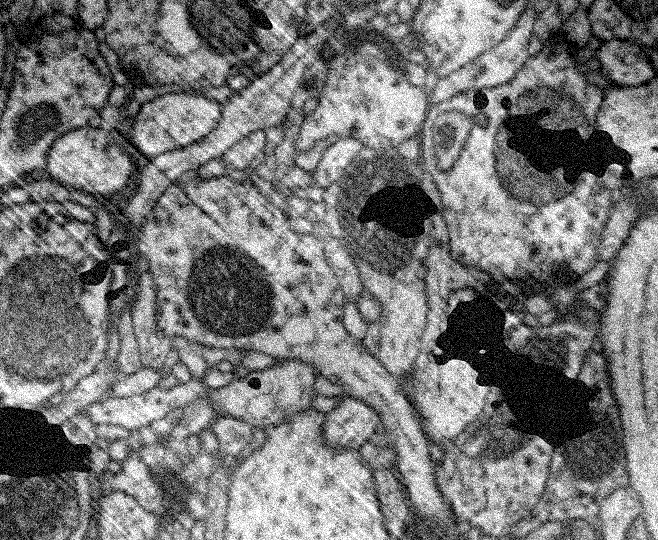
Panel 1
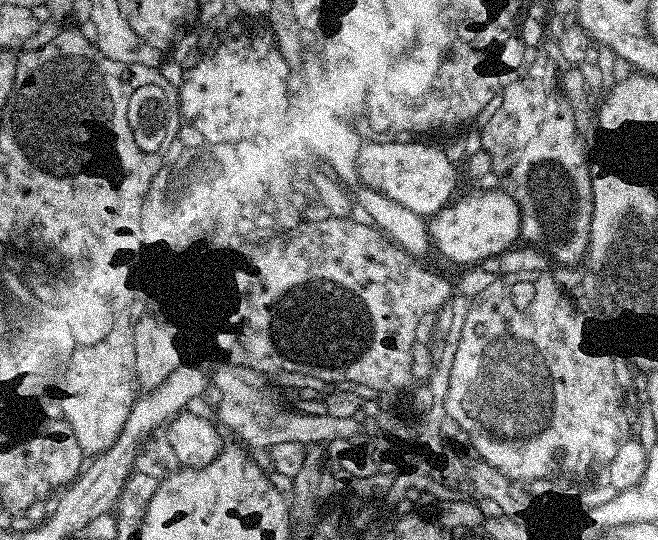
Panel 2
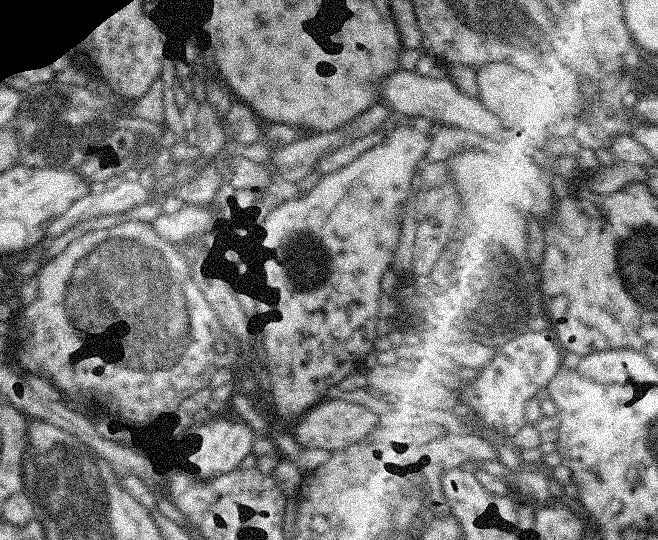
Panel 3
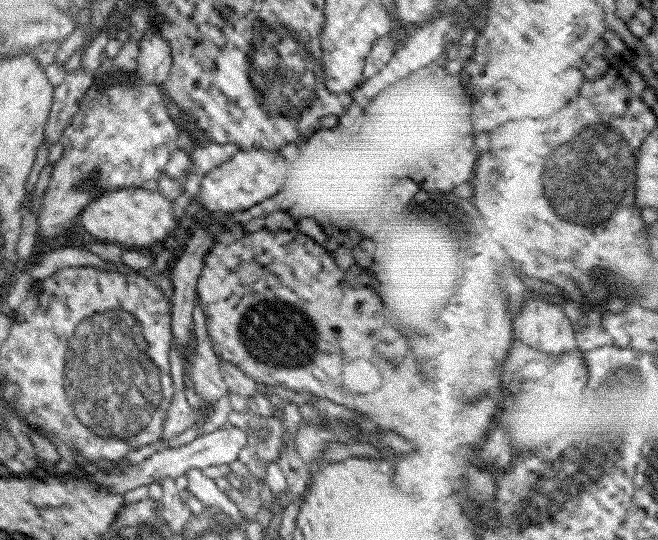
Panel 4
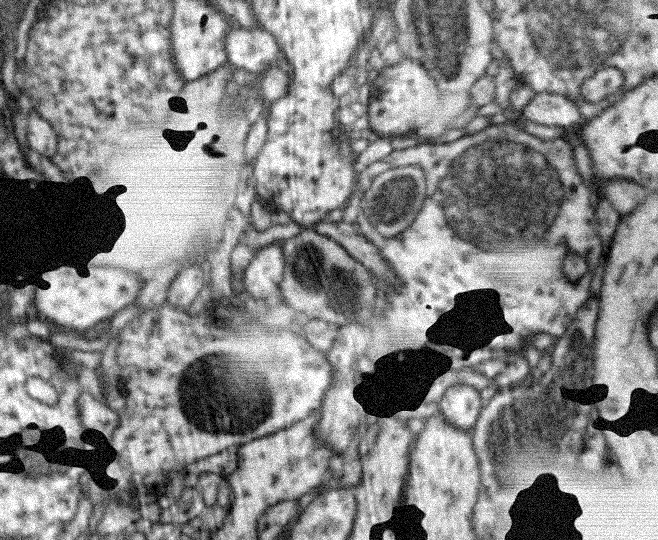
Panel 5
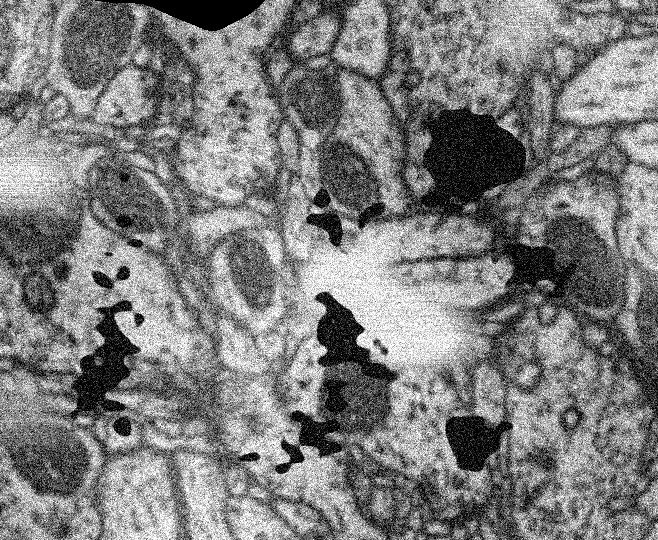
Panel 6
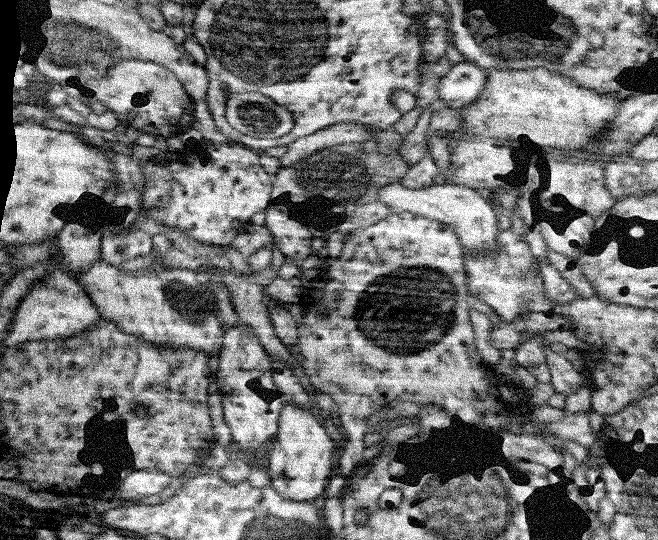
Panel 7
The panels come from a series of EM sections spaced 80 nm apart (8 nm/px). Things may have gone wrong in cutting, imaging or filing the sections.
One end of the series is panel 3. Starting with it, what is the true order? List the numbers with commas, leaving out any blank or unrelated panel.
3, 4, 1, 2, 7, 5, 6

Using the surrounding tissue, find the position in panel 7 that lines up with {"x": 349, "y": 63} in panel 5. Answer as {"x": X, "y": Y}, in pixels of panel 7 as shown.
{"x": 104, "y": 144}

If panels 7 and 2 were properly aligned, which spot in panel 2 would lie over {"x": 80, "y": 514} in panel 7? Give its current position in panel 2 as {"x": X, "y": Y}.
{"x": 545, "y": 4}

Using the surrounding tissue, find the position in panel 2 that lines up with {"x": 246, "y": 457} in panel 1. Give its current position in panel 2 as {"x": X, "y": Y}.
{"x": 281, "y": 476}

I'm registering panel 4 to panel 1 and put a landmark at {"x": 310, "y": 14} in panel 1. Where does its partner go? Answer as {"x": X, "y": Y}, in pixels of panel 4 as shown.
{"x": 367, "y": 67}

